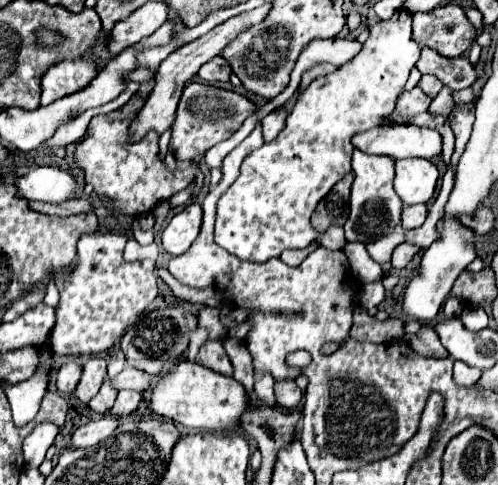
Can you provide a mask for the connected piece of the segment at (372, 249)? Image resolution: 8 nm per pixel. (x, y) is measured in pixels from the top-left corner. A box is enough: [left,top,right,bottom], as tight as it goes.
[366,227,404,265]

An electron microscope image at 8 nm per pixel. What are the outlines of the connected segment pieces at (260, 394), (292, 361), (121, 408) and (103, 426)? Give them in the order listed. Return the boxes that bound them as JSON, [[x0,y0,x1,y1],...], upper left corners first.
[[254,375,276,407],[286,349,312,367],[110,391,142,417],[72,417,118,448]]

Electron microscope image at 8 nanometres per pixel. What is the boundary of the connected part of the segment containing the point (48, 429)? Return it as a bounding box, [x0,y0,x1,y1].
[24,423,58,467]

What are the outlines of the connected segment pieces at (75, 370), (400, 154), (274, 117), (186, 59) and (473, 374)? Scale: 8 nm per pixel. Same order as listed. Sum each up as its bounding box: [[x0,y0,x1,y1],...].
[[56,361,82,395],[354,125,442,159],[262,107,286,141],[130,3,272,141],[454,361,482,387]]

